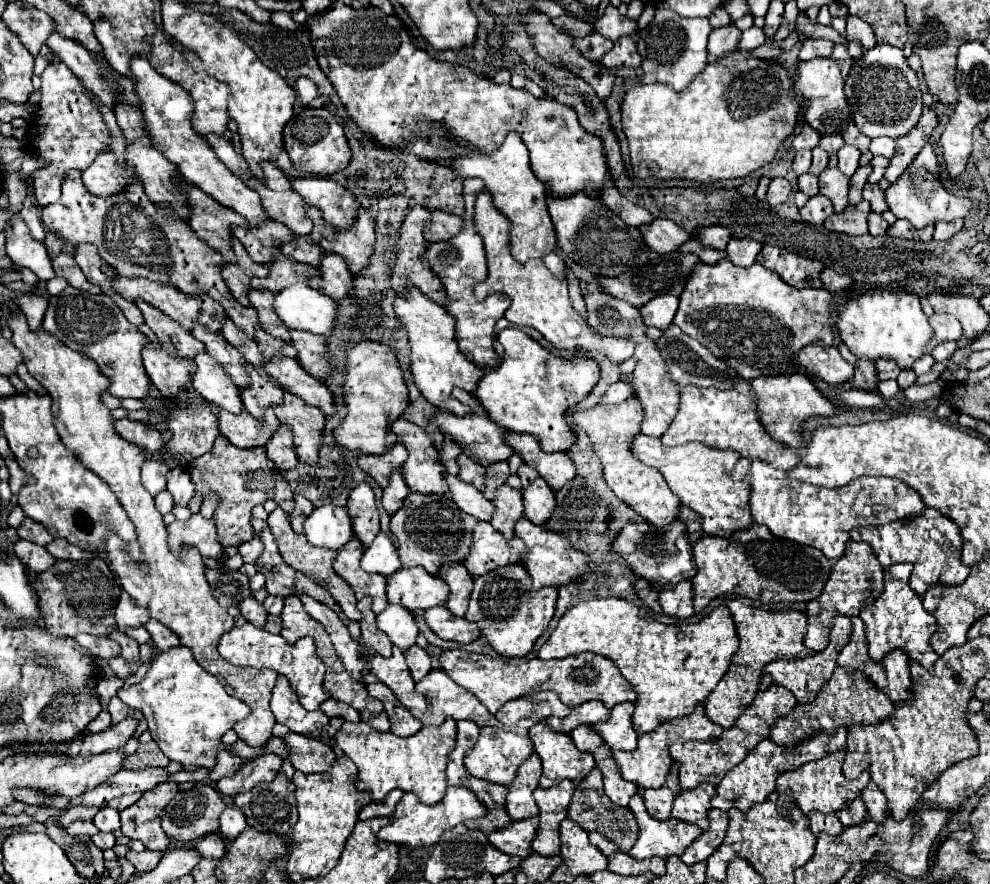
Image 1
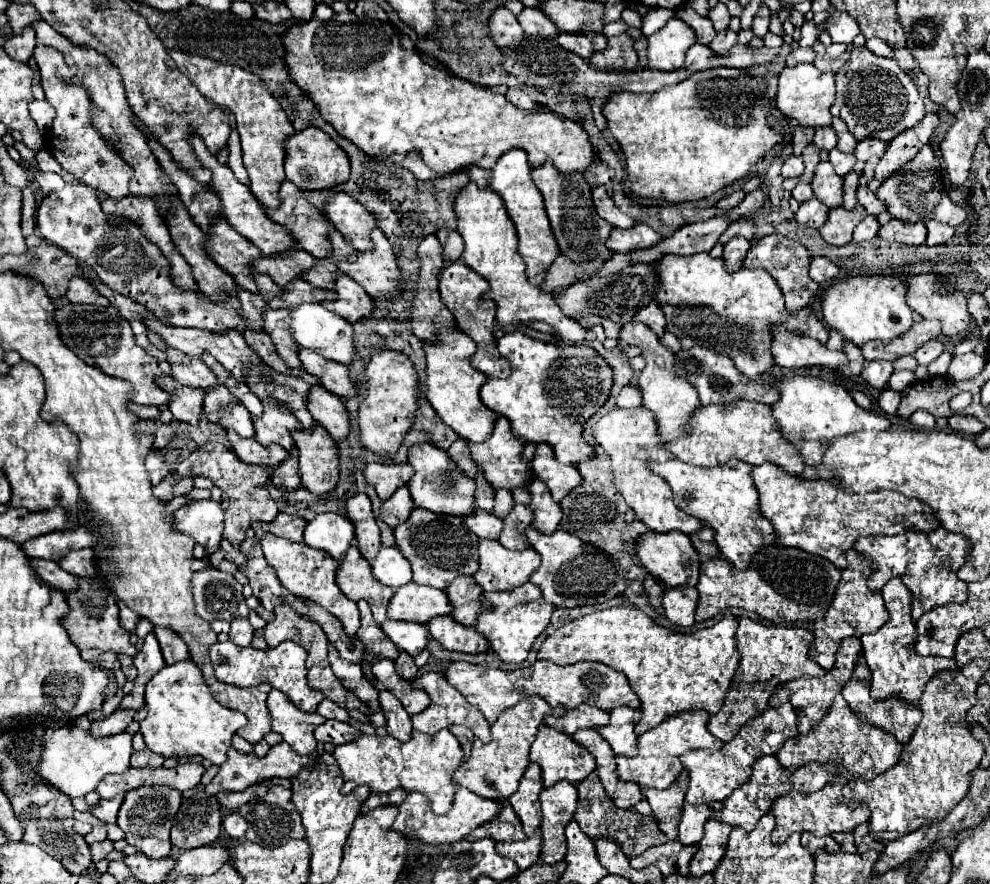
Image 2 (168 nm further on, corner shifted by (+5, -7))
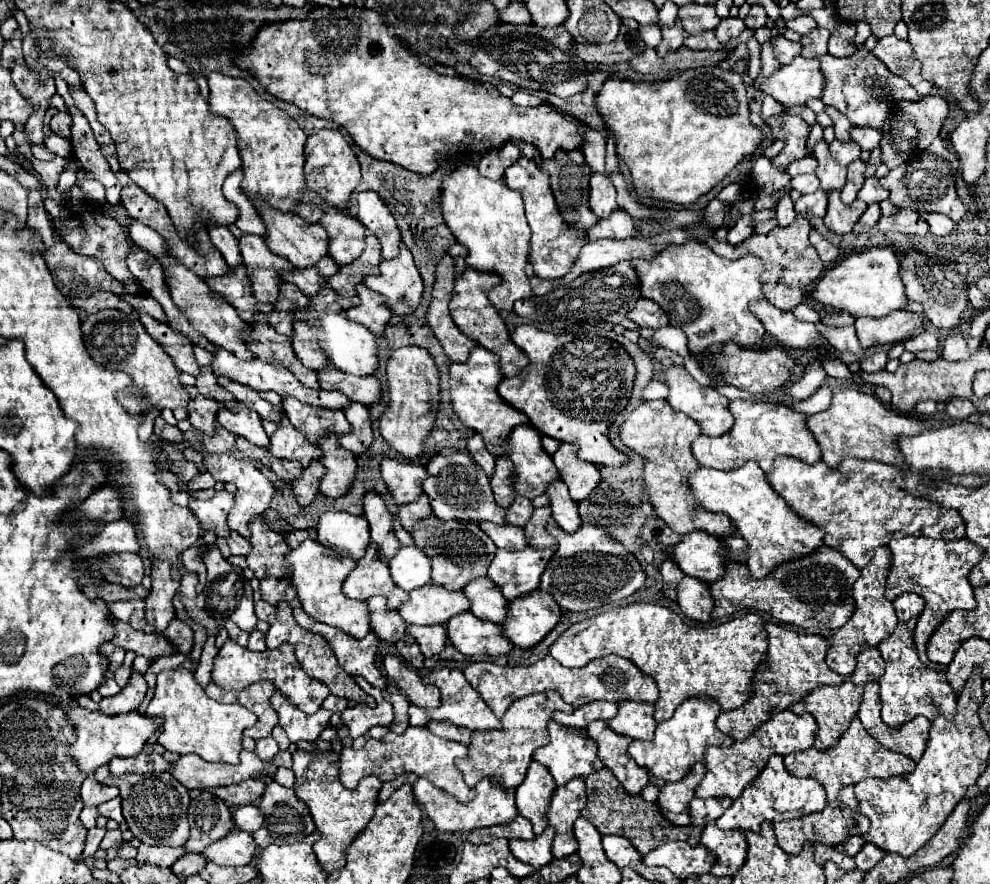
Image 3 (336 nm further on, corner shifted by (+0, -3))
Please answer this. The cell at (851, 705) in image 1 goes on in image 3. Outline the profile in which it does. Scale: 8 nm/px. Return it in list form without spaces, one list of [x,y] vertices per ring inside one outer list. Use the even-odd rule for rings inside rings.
[[[853,717],[849,729],[837,739],[837,745],[833,745],[825,751],[809,747],[805,751],[789,753],[785,757],[785,767],[787,767],[789,773],[795,773],[797,777],[815,777],[815,779],[819,779],[823,783],[825,791],[827,791],[827,803],[835,805],[835,795],[839,795],[841,787],[855,785],[865,777],[889,779],[893,775],[913,771],[915,761],[907,759],[907,755],[901,755],[901,753],[895,753],[895,751],[889,751],[887,747],[883,747],[879,741],[875,741],[875,737],[871,737],[865,731],[861,721],[857,717]]]

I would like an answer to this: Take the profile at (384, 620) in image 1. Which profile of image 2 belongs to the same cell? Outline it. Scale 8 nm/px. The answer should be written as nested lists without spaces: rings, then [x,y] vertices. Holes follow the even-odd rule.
[[[386,619],[382,623],[382,629],[400,651],[406,651],[412,657],[418,657],[422,653],[422,649],[428,643],[428,637],[430,637],[428,627],[426,625],[418,625],[418,623]]]

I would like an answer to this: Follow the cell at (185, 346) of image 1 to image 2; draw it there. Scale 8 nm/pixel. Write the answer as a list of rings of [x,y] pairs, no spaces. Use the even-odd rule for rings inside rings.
[[[150,333],[150,343],[156,345],[158,349],[162,349],[166,355],[168,355],[168,363],[172,367],[172,375],[174,379],[178,379],[182,385],[190,385],[190,387],[200,387],[200,389],[206,389],[206,387],[214,387],[218,385],[218,381],[214,379],[214,373],[210,373],[210,369],[202,363],[202,359],[194,359],[194,357],[188,357],[184,355],[182,351],[176,351],[172,347],[168,347],[164,343],[162,337]]]

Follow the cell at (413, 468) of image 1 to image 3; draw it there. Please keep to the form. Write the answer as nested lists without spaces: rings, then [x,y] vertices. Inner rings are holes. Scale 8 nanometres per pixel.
[[[445,447],[437,451],[427,463],[427,473],[429,477],[439,477],[445,469],[445,481],[423,481],[423,493],[429,497],[431,509],[439,519],[451,521],[491,521],[491,523],[505,523],[503,519],[503,509],[495,505],[491,487],[489,487],[489,477],[481,467],[467,455],[467,451],[455,449],[455,447]]]

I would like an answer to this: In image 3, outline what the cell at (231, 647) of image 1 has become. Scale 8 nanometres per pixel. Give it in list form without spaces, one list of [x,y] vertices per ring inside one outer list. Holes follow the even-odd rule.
[[[227,641],[219,649],[219,655],[215,657],[211,677],[219,687],[237,689],[237,691],[245,689],[245,687],[249,687],[253,683],[271,681],[283,695],[287,695],[305,713],[319,711],[323,699],[329,695],[329,689],[323,683],[319,683],[319,681],[305,675],[305,671],[301,669],[301,665],[295,659],[295,647],[291,643],[283,643],[277,649],[267,649],[267,651],[259,653],[259,651],[249,651],[247,647],[237,645],[235,641]]]

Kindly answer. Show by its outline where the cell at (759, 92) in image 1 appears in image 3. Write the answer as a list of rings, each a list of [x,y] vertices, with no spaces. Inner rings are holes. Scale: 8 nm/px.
[[[717,65],[689,69],[667,83],[657,83],[655,87],[649,83],[631,83],[627,79],[611,77],[603,83],[595,97],[595,105],[605,125],[615,133],[617,153],[631,171],[635,191],[645,197],[679,205],[695,203],[701,195],[721,183],[737,163],[753,157],[765,139],[765,133],[751,123],[747,87],[741,75],[735,71],[723,71]]]

